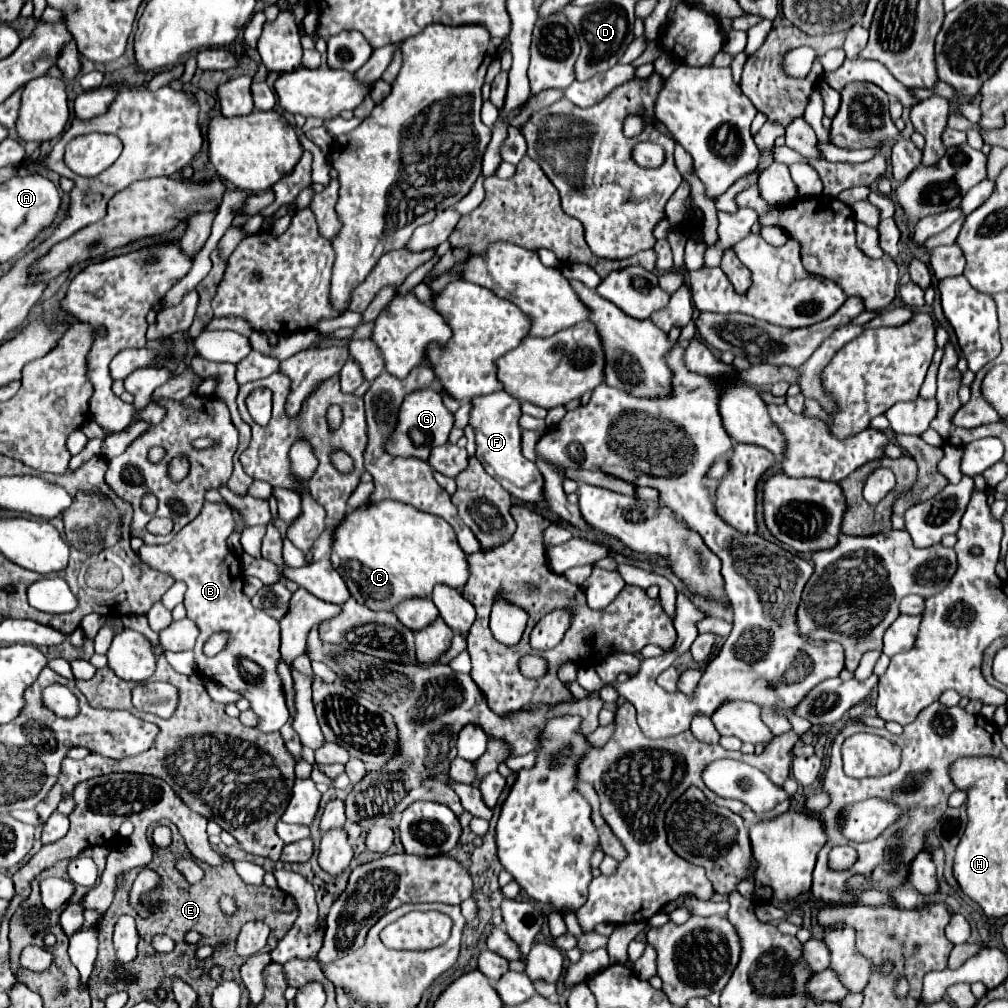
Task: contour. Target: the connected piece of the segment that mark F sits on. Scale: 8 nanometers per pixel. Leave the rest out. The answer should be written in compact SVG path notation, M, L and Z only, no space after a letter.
M500 391L498 395L486 395L484 399L472 399L472 403L474 409L470 415L470 425L476 431L476 457L482 461L484 471L492 475L514 499L532 505L544 503L544 477L538 465L524 459L520 451L520 401L506 391Z

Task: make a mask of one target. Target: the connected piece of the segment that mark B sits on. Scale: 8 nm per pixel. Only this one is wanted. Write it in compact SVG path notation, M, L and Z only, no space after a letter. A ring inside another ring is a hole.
M206 503L200 515L190 521L170 543L144 545L138 555L150 567L170 573L176 581L184 581L188 585L184 605L188 619L192 619L200 629L194 647L198 673L248 699L250 709L258 717L256 729L262 733L272 733L278 731L288 719L288 709L280 691L280 679L276 679L276 659L280 659L280 625L274 617L254 609L242 591L244 581L240 561L238 557L230 557L226 547L226 539L232 529L234 519L230 507L226 503ZM216 631L230 631L232 641L216 657L206 657L202 647Z

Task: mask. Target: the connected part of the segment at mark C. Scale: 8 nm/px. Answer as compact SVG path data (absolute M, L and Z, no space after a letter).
M390 499L380 501L376 505L360 507L350 515L346 515L346 519L342 519L342 523L334 531L334 545L330 559L334 569L344 579L350 595L372 611L392 611L404 599L430 597L432 589L440 583L462 591L470 577L466 553L460 549L456 533L450 523Z

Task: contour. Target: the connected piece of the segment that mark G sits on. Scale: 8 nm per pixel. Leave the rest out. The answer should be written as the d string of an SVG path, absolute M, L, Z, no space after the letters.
M426 387L408 395L400 407L400 423L388 443L390 455L412 455L418 459L428 459L430 449L448 441L450 429L454 427L454 415L442 403L440 393L434 387Z

